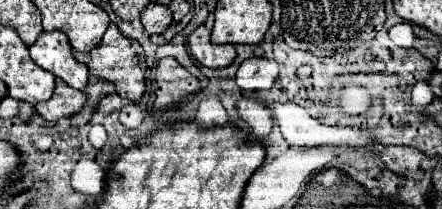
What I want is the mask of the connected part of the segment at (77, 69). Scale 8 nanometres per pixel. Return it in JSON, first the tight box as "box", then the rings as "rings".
{"box":[29,32,89,90],"rings":[[[41,32],[37,42],[29,48],[29,54],[37,66],[53,72],[75,90],[85,90],[89,68],[73,58],[69,40],[63,32]]]}

